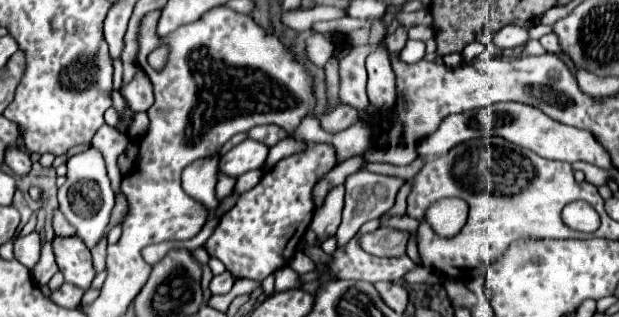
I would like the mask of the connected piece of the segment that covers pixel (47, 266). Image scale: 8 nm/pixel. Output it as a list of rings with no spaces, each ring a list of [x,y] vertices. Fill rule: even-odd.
[[[44,242],[42,244],[42,254],[40,254],[40,260],[38,264],[32,268],[32,278],[36,280],[38,286],[46,286],[48,280],[58,272],[58,266],[56,266],[56,258],[52,254],[52,242]]]

